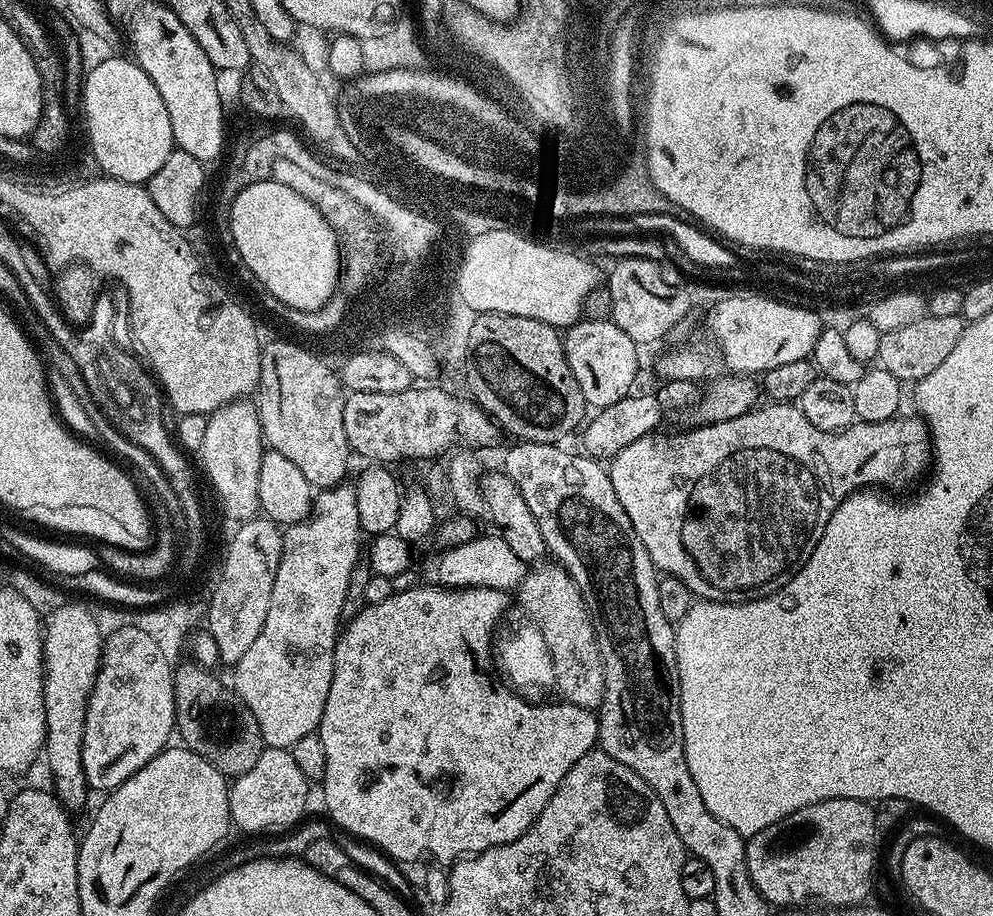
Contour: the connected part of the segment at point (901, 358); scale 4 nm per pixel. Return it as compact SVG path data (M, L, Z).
M924 315L918 322L910 322L910 326L902 326L902 330L890 330L883 333L878 342L876 360L879 367L885 368L894 378L902 382L915 382L926 378L926 374L934 374L944 359L958 346L966 327L963 316L938 318Z

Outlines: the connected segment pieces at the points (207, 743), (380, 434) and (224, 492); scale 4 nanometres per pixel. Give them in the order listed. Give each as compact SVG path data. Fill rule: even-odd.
M177 663L174 668L174 698L176 699L175 731L181 736L183 747L206 758L210 766L217 768L226 778L246 774L254 762L262 758L266 747L264 735L258 726L258 718L240 701L239 696L227 683L224 684L203 664Z
M413 386L398 394L370 394L369 392L348 392L344 397L342 426L346 430L346 442L353 453L365 456L368 462L379 462L384 466L393 466L399 460L426 460L440 458L447 448L463 446L468 450L492 448L502 437L502 429L491 416L483 412L471 398L463 400L444 388L434 386Z
M247 399L233 400L208 416L206 438L198 457L209 486L216 491L221 510L235 522L251 520L260 512L258 470L262 470L265 451L264 431L255 403Z

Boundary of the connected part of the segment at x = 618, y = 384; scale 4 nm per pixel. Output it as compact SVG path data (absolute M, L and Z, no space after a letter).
M581 318L567 329L562 336L566 362L570 362L570 370L574 370L574 378L578 381L578 390L582 390L582 398L589 409L599 410L606 406L614 406L614 402L622 402L622 398L633 395L636 375L640 372L641 349L611 318L607 320L589 320Z

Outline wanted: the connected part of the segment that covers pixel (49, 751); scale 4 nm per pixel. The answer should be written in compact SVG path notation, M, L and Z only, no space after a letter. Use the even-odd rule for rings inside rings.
M64 604L47 613L44 624L44 709L46 732L43 759L48 759L51 787L61 804L69 810L80 808L90 795L88 779L82 766L82 738L86 706L98 678L105 637L101 635L93 609L80 604Z

